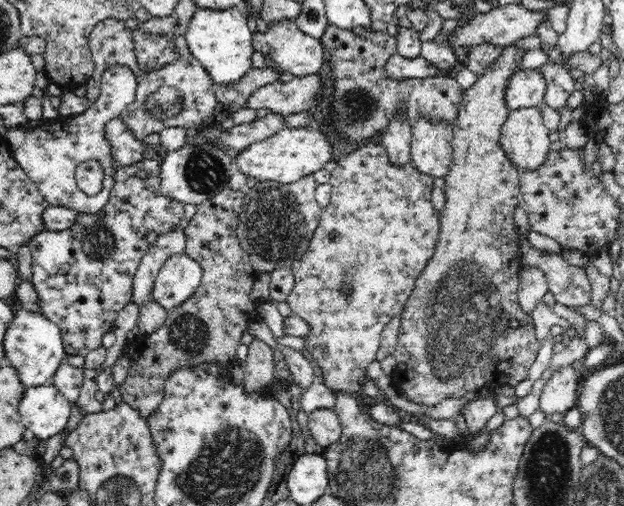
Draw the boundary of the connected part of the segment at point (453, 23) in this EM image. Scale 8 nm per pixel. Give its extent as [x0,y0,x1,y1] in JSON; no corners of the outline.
[421,18,464,74]

